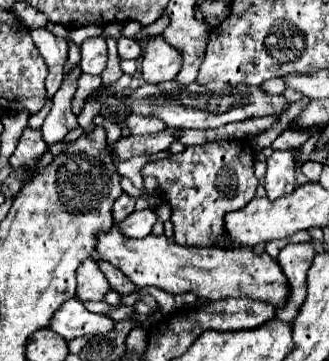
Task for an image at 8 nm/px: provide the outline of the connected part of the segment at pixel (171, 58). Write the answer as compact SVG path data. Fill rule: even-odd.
M153 37L145 45L141 73L147 83L161 83L171 81L177 77L181 69L181 55L163 37Z

